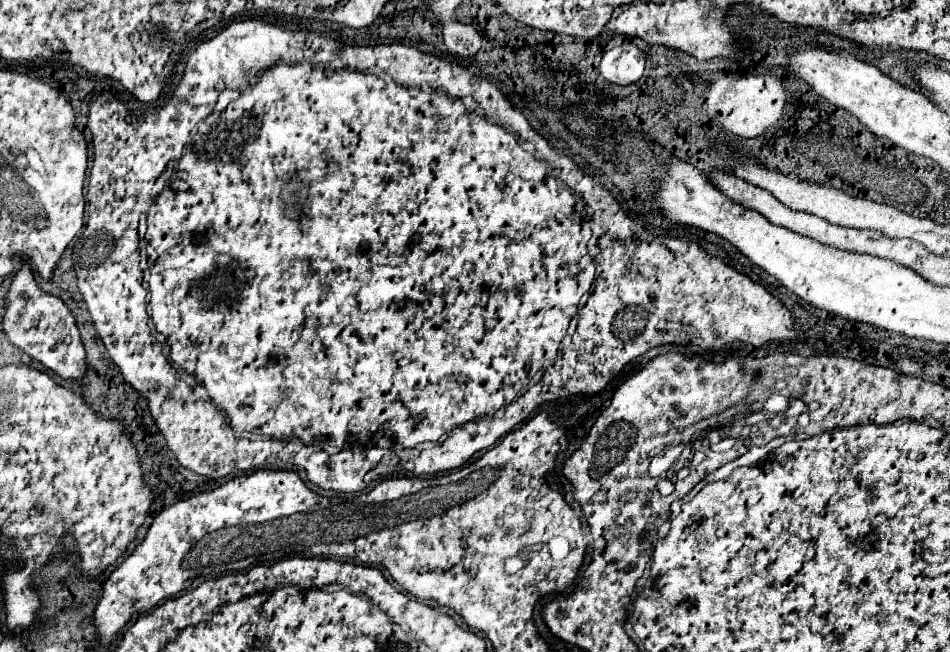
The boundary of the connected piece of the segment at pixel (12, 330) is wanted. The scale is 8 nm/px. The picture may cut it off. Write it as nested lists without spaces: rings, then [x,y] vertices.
[[[28,263],[22,265],[18,275],[12,281],[8,293],[8,307],[4,313],[4,331],[8,339],[28,353],[32,359],[40,361],[50,371],[58,373],[62,379],[80,379],[86,373],[86,351],[80,341],[80,333],[74,321],[74,315],[54,295],[48,295],[40,289],[34,279],[34,273]]]

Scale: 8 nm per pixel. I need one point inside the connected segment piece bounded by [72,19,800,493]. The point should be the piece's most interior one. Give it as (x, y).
(346, 253)

